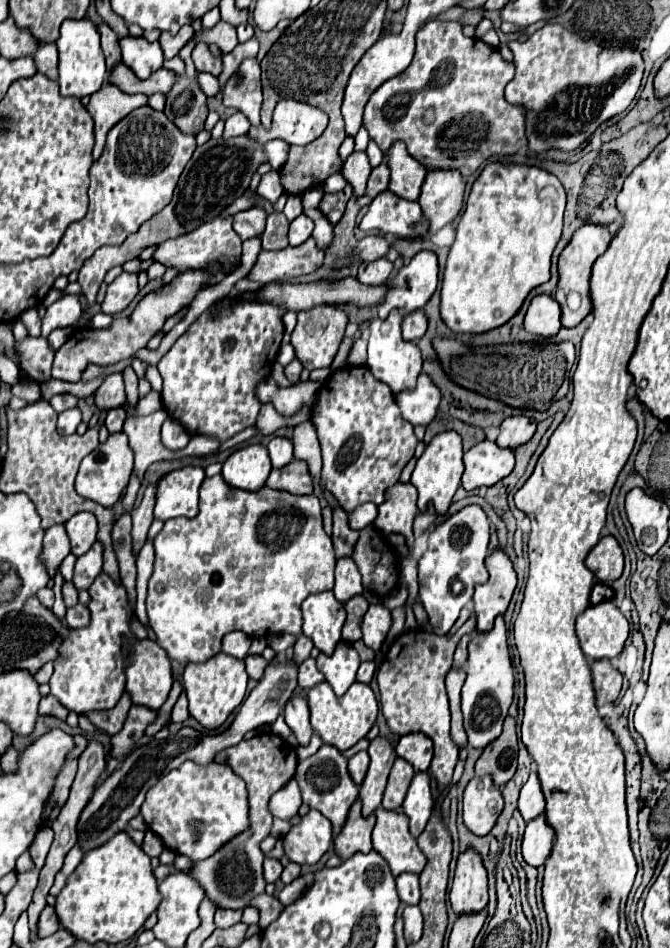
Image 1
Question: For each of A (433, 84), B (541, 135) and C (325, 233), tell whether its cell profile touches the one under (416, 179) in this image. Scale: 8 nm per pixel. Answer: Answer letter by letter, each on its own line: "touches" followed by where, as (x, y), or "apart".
A: touches (408, 152)
B: apart
C: apart

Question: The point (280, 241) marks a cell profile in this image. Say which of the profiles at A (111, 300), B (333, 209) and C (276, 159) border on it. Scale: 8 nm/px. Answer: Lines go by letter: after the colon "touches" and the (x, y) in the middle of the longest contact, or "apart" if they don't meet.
A: apart
B: apart
C: apart

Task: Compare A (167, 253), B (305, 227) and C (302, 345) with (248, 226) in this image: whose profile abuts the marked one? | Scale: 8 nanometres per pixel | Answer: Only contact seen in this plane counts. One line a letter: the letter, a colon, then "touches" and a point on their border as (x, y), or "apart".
A: touches (234, 230)
B: apart
C: apart

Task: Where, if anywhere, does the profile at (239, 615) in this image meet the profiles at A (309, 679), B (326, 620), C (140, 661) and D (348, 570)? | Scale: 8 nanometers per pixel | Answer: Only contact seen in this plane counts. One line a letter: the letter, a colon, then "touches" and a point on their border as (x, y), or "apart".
A: apart
B: touches (303, 601)
C: touches (164, 650)
D: touches (333, 574)

